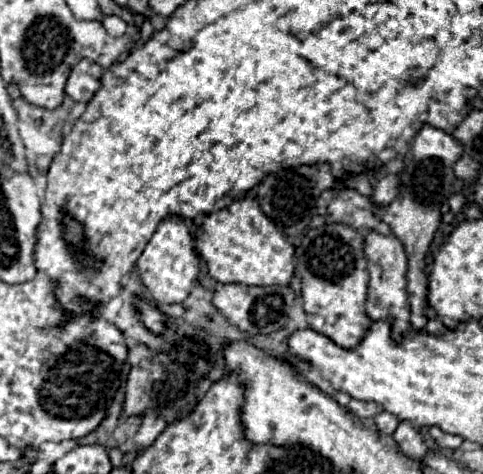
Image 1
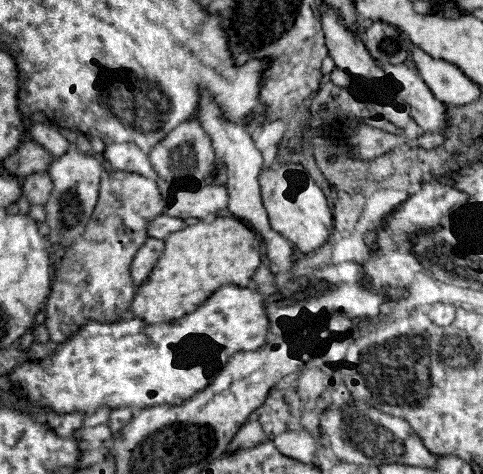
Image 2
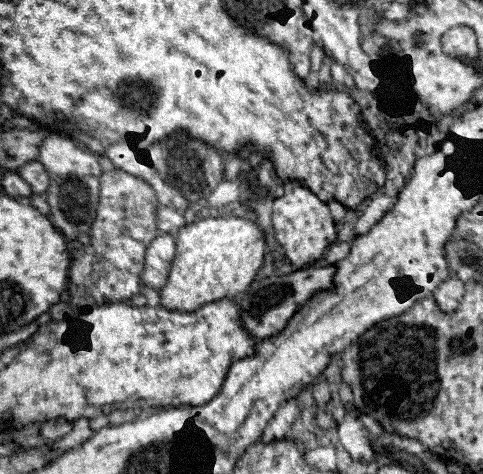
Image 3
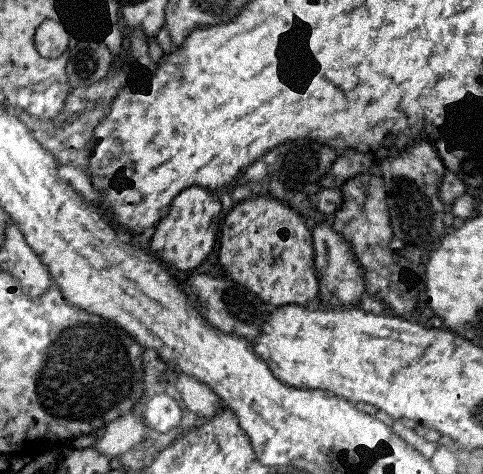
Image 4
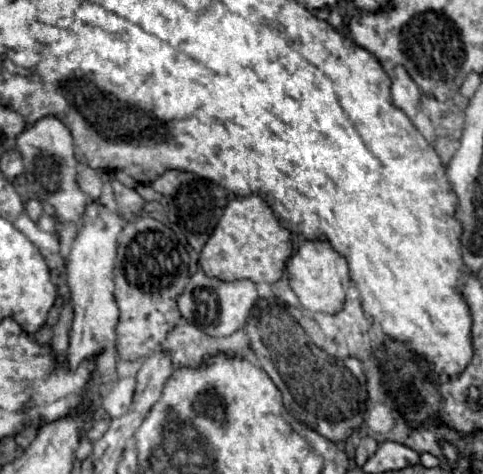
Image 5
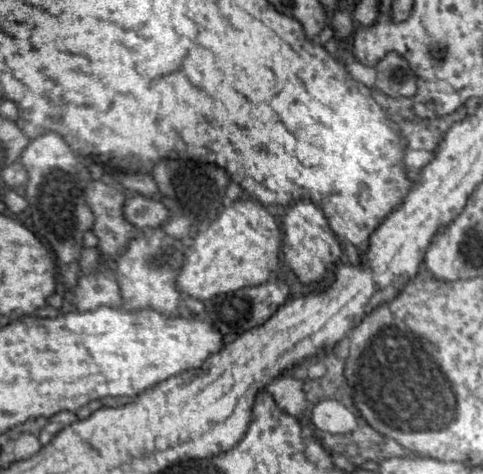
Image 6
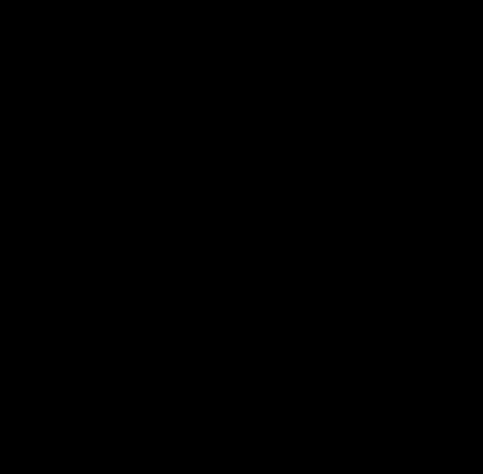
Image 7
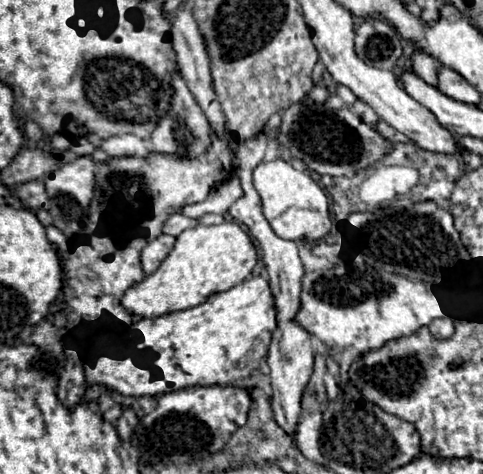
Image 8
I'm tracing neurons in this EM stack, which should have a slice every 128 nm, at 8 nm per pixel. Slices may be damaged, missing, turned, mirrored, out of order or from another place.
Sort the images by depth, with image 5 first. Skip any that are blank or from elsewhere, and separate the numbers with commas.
5, 1, 6, 4, 3, 2, 8

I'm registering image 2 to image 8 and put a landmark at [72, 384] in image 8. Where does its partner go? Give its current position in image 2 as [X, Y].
[67, 392]

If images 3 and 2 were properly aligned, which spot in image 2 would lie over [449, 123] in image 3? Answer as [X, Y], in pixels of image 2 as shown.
[456, 121]

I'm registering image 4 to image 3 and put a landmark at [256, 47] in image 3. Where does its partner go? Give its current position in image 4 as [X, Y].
[229, 53]

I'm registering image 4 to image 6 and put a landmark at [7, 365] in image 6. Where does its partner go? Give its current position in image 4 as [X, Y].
[464, 376]

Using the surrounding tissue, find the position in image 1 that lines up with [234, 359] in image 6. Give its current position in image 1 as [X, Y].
[253, 361]

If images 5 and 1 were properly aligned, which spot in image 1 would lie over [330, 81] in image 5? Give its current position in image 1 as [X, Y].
[152, 81]

